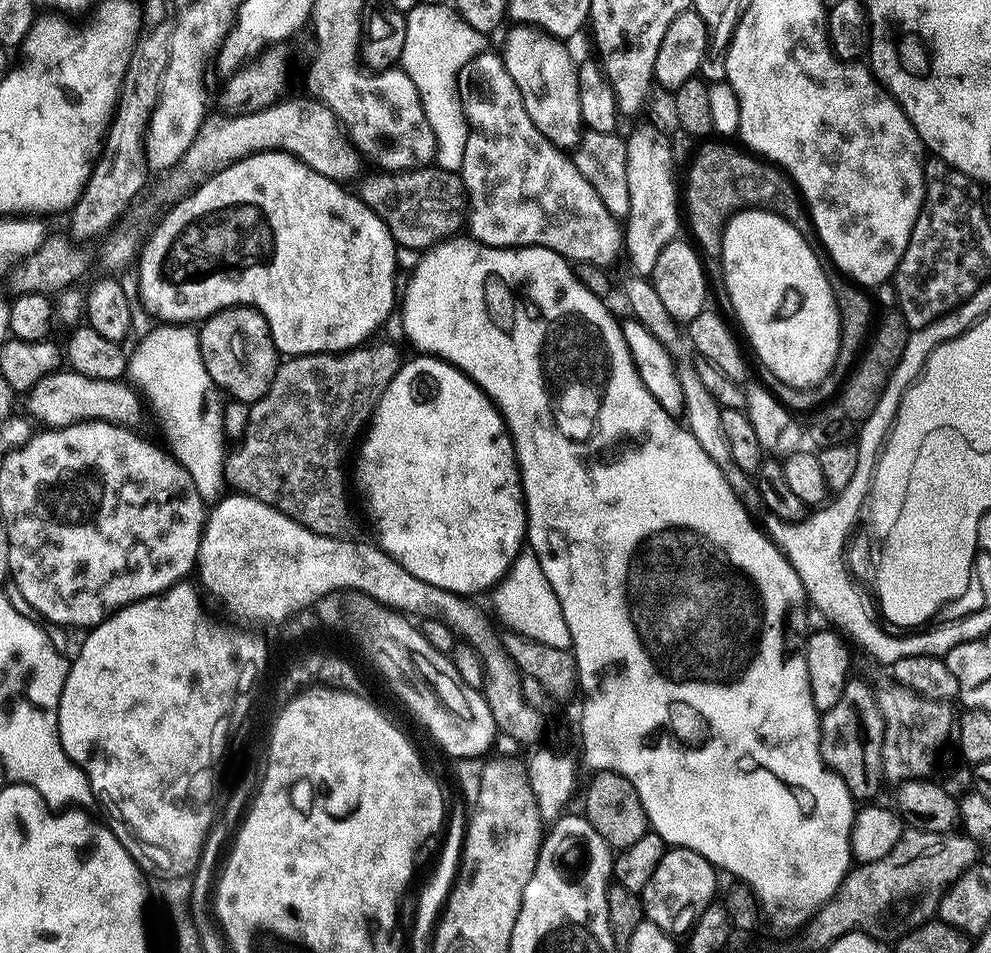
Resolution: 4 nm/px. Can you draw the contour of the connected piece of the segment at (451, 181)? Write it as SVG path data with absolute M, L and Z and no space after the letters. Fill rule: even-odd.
M439 166L408 169L401 173L373 172L359 179L356 194L382 218L397 246L424 252L457 235L467 217L466 188L457 172Z

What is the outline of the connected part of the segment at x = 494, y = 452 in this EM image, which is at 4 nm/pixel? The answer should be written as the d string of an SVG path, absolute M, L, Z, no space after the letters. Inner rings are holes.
M416 354L413 357L413 360L405 359L401 363L398 374L394 374L390 386L386 386L382 398L376 404L376 409L372 411L372 419L368 421L366 431L359 441L358 451L355 453L356 484L364 495L364 508L372 519L373 530L376 531L375 543L379 544L382 551L390 554L394 562L410 570L414 578L422 578L422 582L430 582L430 586L472 598L475 597L475 592L487 593L495 588L500 579L508 573L514 558L526 544L528 515L524 509L523 480L520 477L518 458L512 434L496 408L496 403L466 373L458 370L453 364L447 364L445 360L439 360L436 356Z

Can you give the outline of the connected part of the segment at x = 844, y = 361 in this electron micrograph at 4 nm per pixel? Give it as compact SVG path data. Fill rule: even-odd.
M831 262L824 264L824 273L830 282L830 290L836 293L836 309L840 315L840 349L838 350L836 365L832 367L831 375L828 375L822 383L816 385L814 388L786 386L786 382L774 378L774 374L765 371L761 371L759 373L760 377L758 377L759 383L771 391L772 395L793 414L801 414L800 412L804 412L803 414L811 413L817 406L831 401L833 397L837 395L838 382L843 381L844 377L848 375L852 365L855 364L856 357L860 355L870 335L870 329L874 324L872 300L864 293L867 291L849 280L848 277Z

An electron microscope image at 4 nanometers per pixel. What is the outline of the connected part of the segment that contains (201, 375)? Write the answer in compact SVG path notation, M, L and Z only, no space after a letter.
M156 326L153 332L148 332L136 344L136 349L131 349L128 358L127 379L132 387L138 390L148 404L164 419L164 430L173 448L170 452L173 457L194 478L194 486L198 486L198 494L205 502L215 502L220 499L225 491L224 459L224 416L220 413L219 400L221 393L212 383L210 374L202 362L200 337L197 329L192 326Z

